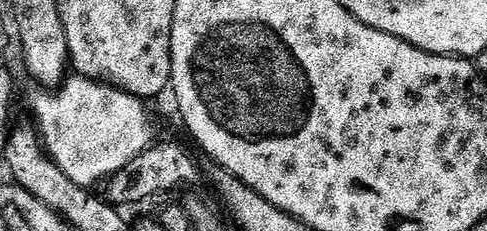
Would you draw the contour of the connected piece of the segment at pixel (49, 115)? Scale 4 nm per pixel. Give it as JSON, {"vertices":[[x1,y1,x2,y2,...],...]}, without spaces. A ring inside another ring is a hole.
{"vertices":[[69,77,60,87,52,91,42,90,42,95,37,95,33,99,33,115,35,126,44,142,47,144,47,151,75,181,75,185,86,189,96,188,96,183,104,184,123,169,123,165,131,165,139,153,143,153,147,148,154,146,153,139,153,119,149,116,146,100,138,99,135,95,129,95,120,87,114,87,105,81,86,79,84,77]]}

